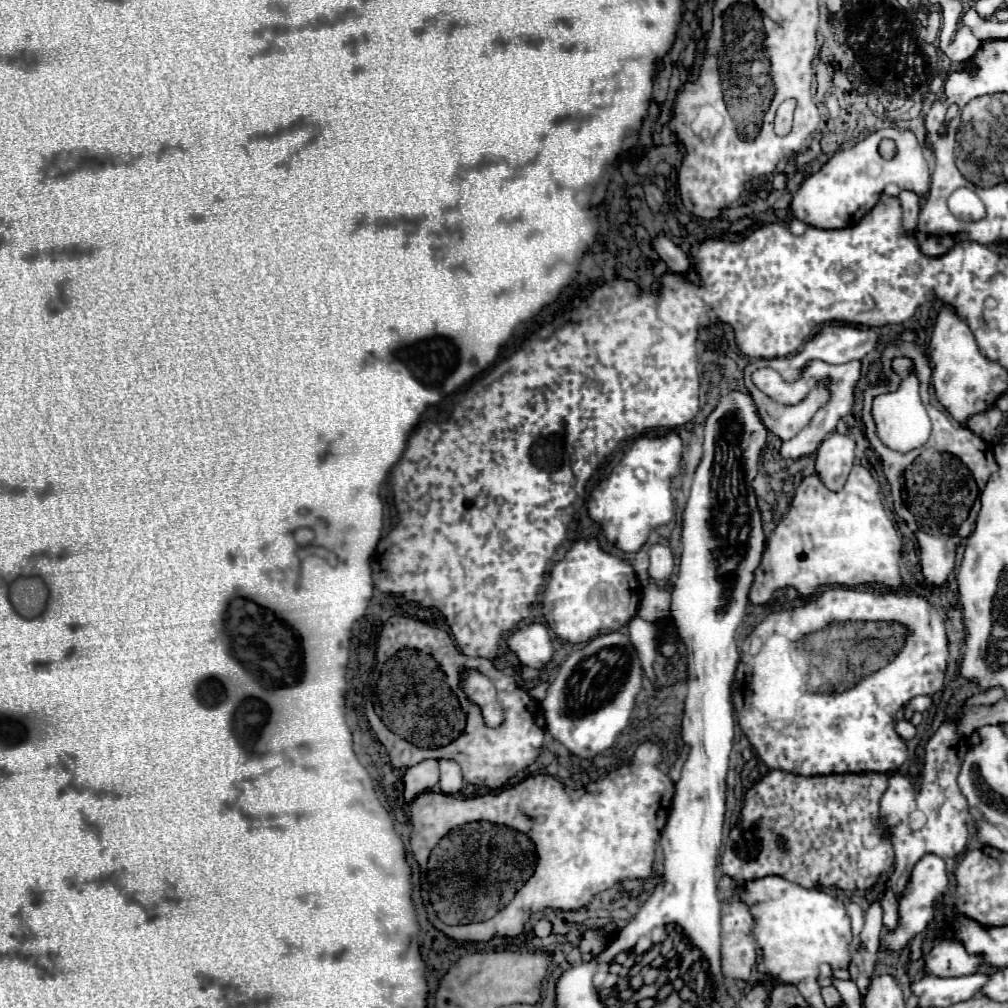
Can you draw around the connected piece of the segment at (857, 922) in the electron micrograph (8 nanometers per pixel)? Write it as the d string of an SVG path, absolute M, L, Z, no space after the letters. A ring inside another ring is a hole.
M847 904L847 916L851 918L851 932L855 938L859 938L863 930L863 910L857 904Z

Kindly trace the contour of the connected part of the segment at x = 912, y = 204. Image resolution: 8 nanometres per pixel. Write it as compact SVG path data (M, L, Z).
M907 190L899 194L899 200L901 200L901 208L903 208L903 230L913 232L915 224L917 224L921 200L913 192L907 192Z

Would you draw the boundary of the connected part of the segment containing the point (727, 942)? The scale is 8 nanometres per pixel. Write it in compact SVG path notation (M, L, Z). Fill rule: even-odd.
M723 902L723 918L721 918L721 970L729 980L749 980L753 964L757 960L755 954L755 938L751 936L751 914L749 910L737 902Z

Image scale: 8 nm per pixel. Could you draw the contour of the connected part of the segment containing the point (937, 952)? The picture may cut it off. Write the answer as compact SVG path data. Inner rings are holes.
M941 940L941 944L937 944L925 956L923 972L939 978L959 978L959 976L973 974L981 962L983 958L969 954L961 942Z

